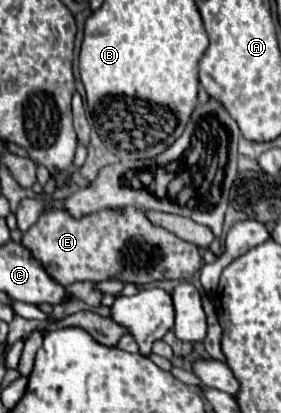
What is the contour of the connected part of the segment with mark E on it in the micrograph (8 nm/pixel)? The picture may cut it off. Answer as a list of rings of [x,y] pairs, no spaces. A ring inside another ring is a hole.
[[[125,206],[121,208],[121,214],[117,210],[103,210],[93,212],[81,218],[73,218],[63,208],[51,208],[41,214],[41,218],[23,234],[23,244],[31,250],[31,254],[43,262],[47,272],[63,286],[69,286],[73,282],[103,282],[103,280],[119,280],[123,284],[149,284],[155,280],[189,280],[199,268],[199,248],[191,242],[185,242],[177,238],[173,232],[151,224],[145,210],[137,206]]]

